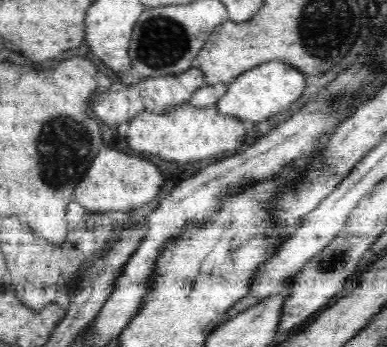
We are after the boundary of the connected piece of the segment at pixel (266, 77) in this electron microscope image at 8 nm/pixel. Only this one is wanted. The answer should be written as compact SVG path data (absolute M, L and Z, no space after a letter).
M272 59L270 62L260 63L233 79L225 94L218 100L217 110L220 114L235 115L240 120L250 120L256 125L263 120L272 120L290 111L291 104L301 98L305 77L299 68L293 67L286 59Z

